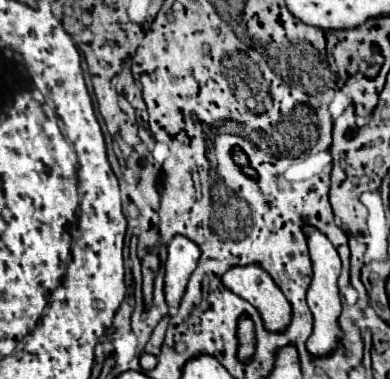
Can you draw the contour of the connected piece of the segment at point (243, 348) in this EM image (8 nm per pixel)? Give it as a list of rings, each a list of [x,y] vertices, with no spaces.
[[[247,317],[239,319],[239,357],[247,361],[253,355],[255,337],[253,337],[253,323]]]

